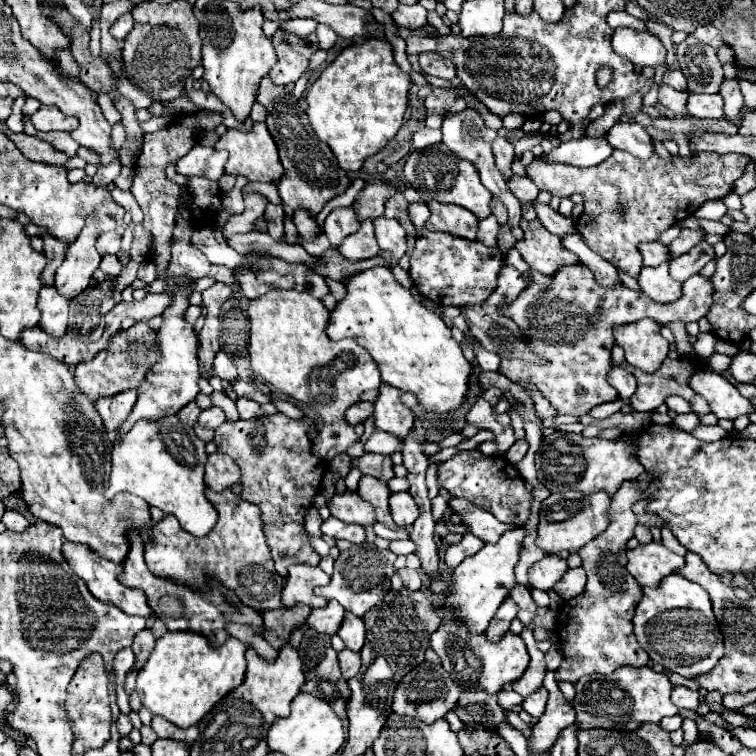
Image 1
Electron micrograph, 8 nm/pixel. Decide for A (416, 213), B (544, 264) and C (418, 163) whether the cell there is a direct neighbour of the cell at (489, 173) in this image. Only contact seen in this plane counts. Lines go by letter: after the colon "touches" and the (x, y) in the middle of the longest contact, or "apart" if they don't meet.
A: apart
B: touches (521, 230)
C: touches (473, 166)

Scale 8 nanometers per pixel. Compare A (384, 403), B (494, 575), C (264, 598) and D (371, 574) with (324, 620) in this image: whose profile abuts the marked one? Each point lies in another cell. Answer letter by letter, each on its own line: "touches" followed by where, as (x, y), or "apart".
A: apart
B: apart
C: apart
D: touches (338, 602)

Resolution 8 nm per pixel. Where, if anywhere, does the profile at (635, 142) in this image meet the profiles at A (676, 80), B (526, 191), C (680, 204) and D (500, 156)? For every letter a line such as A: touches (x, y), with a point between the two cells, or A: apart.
A: apart
B: apart
C: touches (633, 154)
D: apart

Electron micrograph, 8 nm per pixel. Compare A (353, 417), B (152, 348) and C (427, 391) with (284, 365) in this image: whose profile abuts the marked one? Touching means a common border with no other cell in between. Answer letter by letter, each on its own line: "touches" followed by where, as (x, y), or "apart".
A: touches (346, 410)
B: apart
C: touches (355, 342)

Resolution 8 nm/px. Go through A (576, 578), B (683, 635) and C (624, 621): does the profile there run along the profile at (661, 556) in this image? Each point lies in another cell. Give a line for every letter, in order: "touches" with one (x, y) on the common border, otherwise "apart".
A: apart
B: touches (659, 581)
C: touches (629, 573)

